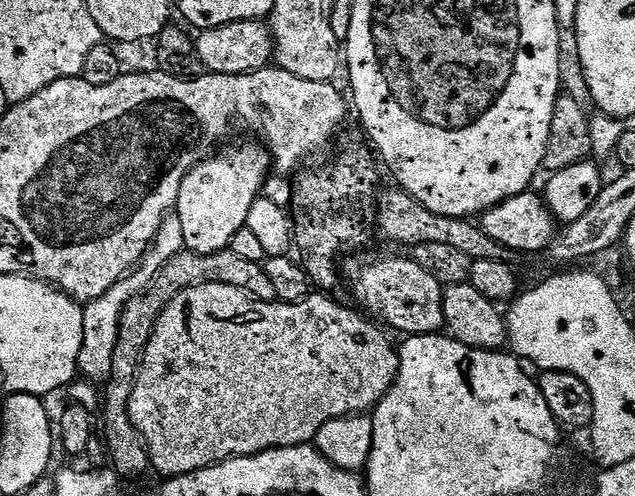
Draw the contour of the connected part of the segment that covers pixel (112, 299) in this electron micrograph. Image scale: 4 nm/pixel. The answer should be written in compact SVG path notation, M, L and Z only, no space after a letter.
M169 215L165 218L165 222L161 226L161 230L155 236L155 241L151 243L147 250L147 255L143 257L141 263L127 275L124 280L119 280L109 290L105 290L105 294L101 294L101 298L86 301L83 308L83 337L81 338L81 354L79 355L78 375L84 380L92 382L106 382L111 379L111 371L113 370L113 350L117 350L117 332L119 323L121 322L121 314L125 310L125 306L140 292L145 291L155 280L155 275L161 270L161 266L165 266L165 262L169 262L169 258L173 258L177 253L184 251L183 235L181 234L181 218L177 215Z

